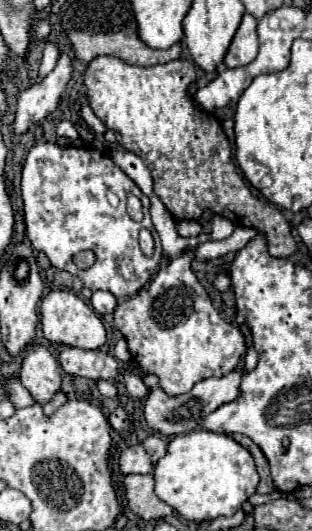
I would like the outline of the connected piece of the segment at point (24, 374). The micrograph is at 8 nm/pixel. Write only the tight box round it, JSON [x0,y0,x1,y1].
[20,347,60,405]

